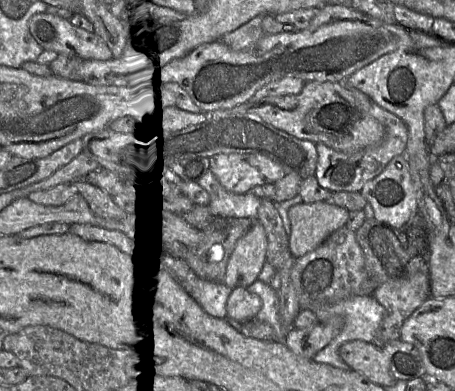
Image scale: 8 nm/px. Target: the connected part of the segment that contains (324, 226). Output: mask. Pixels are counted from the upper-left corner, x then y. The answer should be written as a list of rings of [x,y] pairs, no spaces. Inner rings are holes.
[[[326,201],[299,203],[288,210],[291,225],[289,247],[294,258],[319,246],[330,234],[345,226],[350,211]]]

